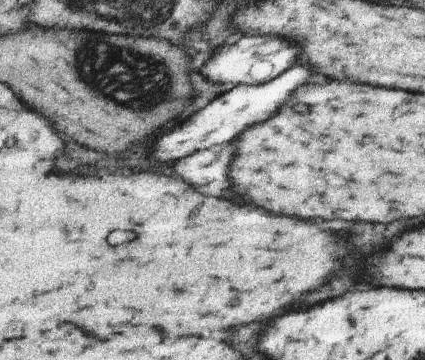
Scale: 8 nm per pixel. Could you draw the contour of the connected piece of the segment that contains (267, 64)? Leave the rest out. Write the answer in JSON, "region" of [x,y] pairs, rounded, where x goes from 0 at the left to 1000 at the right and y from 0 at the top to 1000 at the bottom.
{"region":[[[576,100],[548,128],[534,117],[520,133],[511,133],[511,161],[501,150],[496,167],[482,172],[473,189],[473,206],[487,211],[496,228],[515,233],[600,236],[609,228],[633,228],[666,206],[675,189],[685,189],[699,167],[704,133],[661,111],[661,106],[624,106],[624,100]]]}

